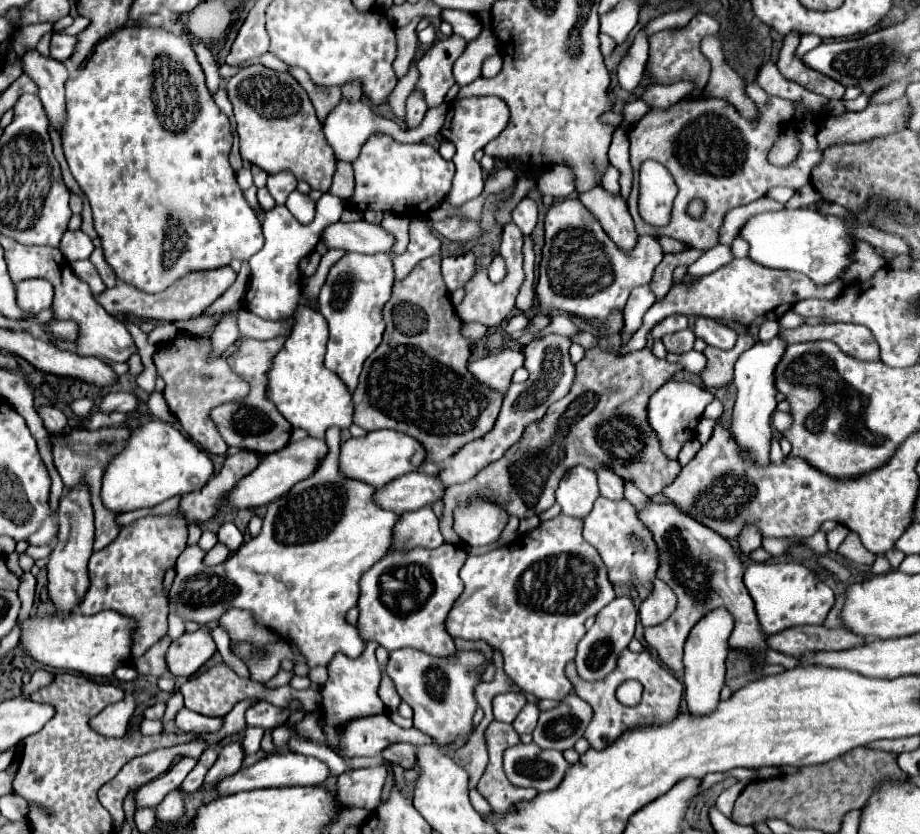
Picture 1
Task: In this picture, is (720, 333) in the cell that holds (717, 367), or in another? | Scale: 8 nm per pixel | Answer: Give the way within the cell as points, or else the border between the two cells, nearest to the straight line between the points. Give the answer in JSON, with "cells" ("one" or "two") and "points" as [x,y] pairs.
{"cells":"two","points":[[709,346],[713,348],[720,348],[721,350],[731,350],[736,345],[736,340],[739,336],[739,332]]}

